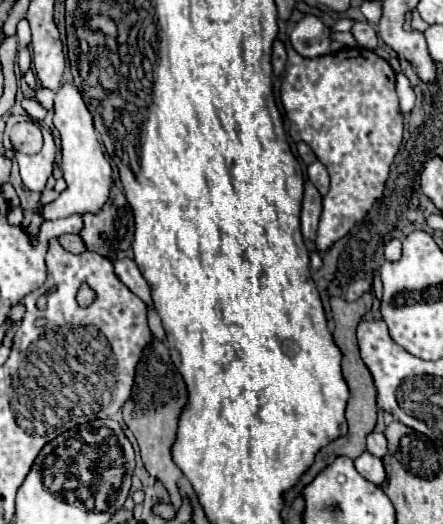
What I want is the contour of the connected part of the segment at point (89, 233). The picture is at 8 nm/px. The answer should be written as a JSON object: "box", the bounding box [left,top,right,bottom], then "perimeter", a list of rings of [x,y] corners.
{"box":[81,186,133,256],"perimeter":[[[111,186],[111,194],[105,206],[97,214],[85,214],[83,220],[85,226],[81,230],[81,238],[91,252],[109,256],[109,246],[101,238],[101,232],[105,232],[105,238],[113,242],[117,254],[125,254],[131,248],[133,212],[117,186]]]}

